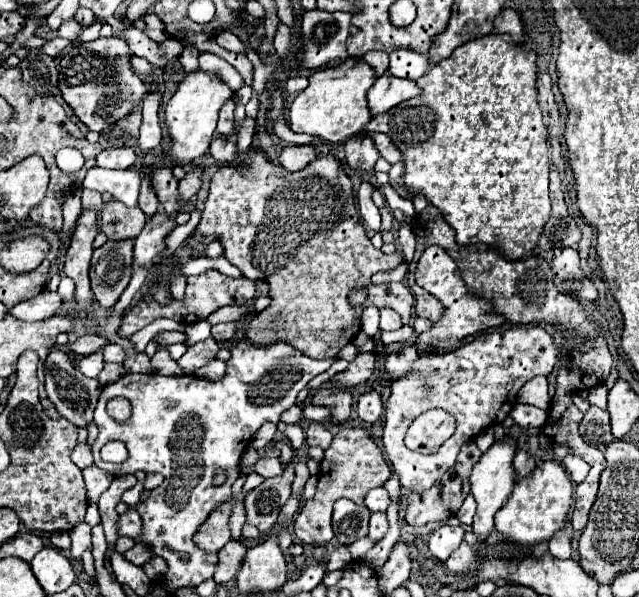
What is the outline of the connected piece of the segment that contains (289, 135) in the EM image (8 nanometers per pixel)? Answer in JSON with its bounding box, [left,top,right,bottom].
[271,88,319,144]

